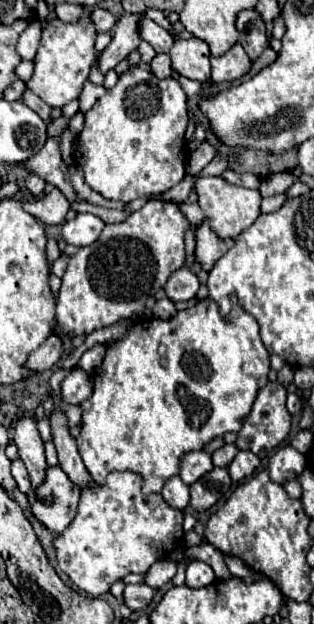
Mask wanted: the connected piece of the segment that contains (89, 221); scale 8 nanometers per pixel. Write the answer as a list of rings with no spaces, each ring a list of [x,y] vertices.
[[[77,214],[75,220],[65,222],[63,238],[75,246],[89,246],[99,238],[103,228],[105,228],[105,222],[99,216]]]

